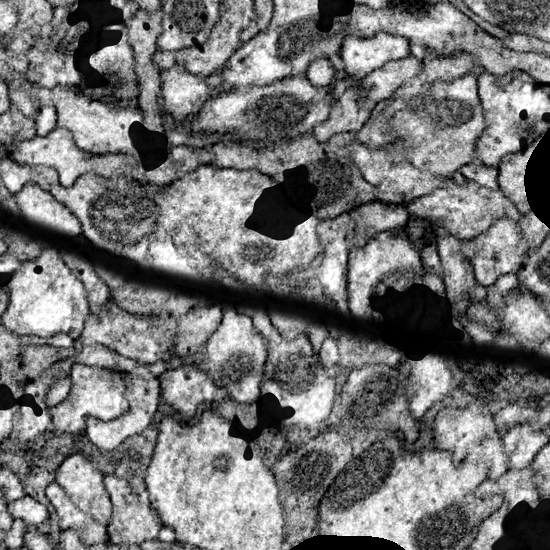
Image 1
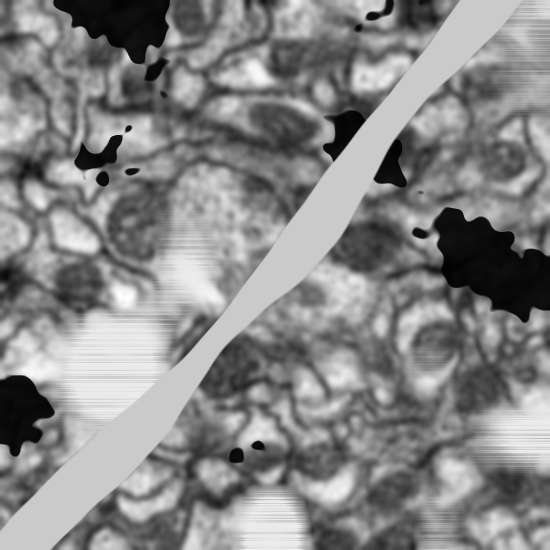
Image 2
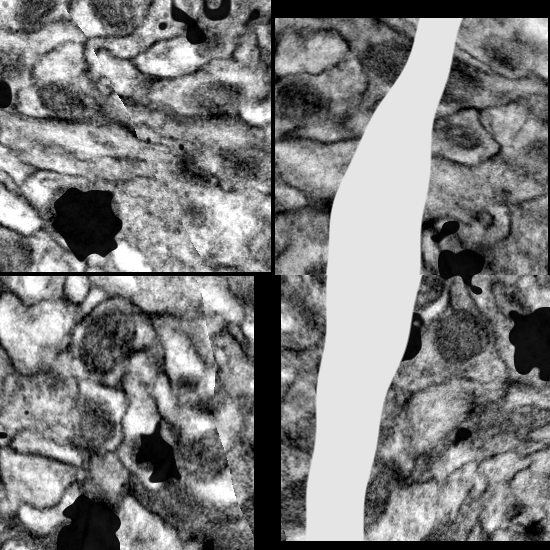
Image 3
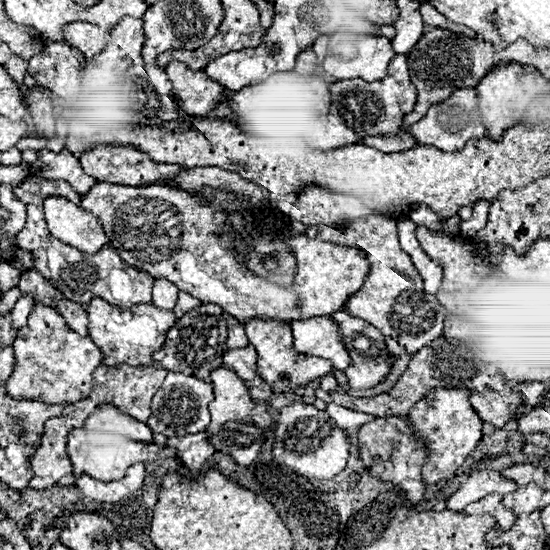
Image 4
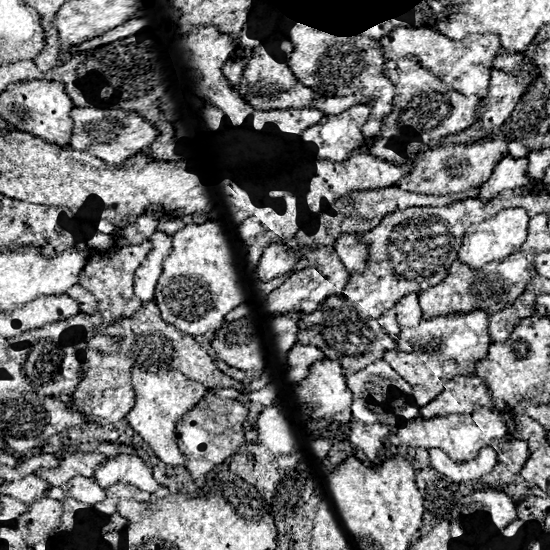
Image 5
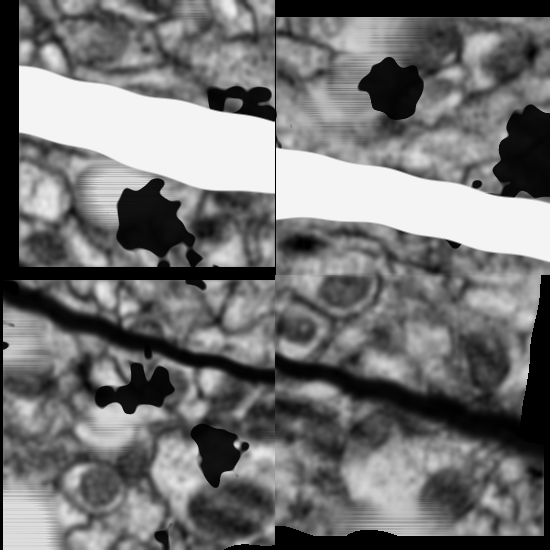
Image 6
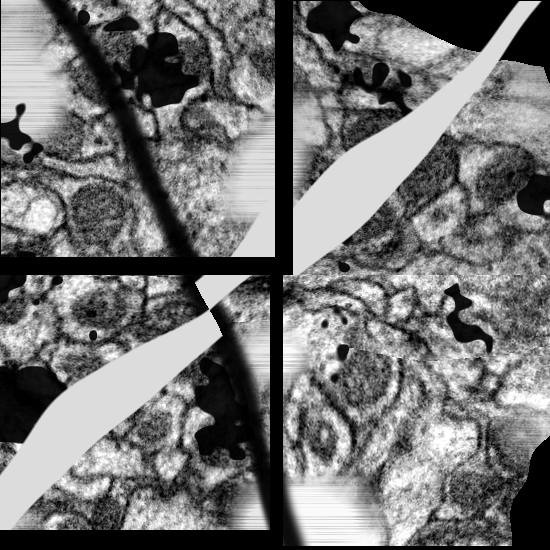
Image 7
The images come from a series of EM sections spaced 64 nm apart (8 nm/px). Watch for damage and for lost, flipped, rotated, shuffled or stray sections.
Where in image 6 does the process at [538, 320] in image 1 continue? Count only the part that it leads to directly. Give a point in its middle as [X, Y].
[524, 308]

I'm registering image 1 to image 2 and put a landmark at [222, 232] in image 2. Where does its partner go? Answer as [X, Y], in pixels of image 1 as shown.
[218, 229]

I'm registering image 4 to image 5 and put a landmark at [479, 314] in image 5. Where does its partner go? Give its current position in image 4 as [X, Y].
[97, 301]

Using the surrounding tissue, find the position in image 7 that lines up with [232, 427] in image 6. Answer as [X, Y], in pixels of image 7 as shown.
[195, 503]

